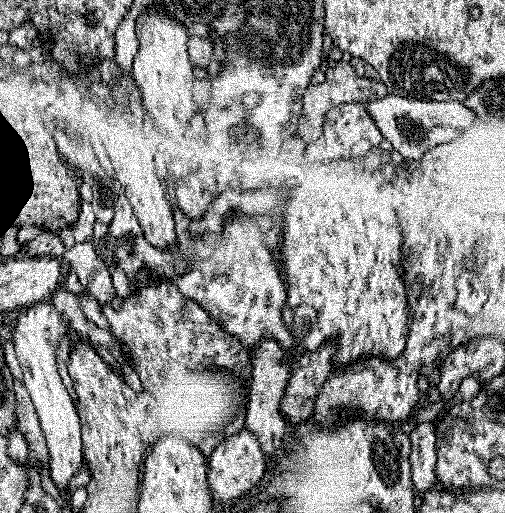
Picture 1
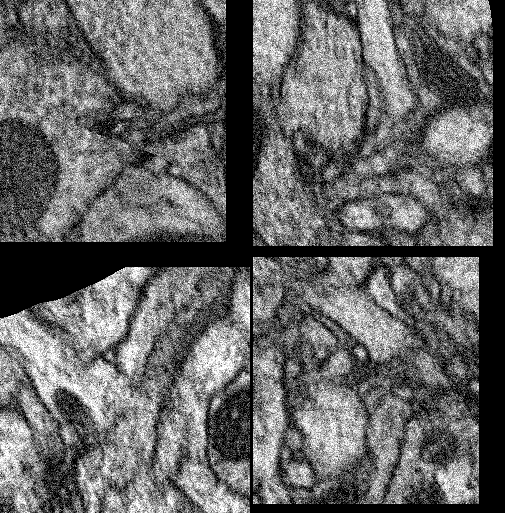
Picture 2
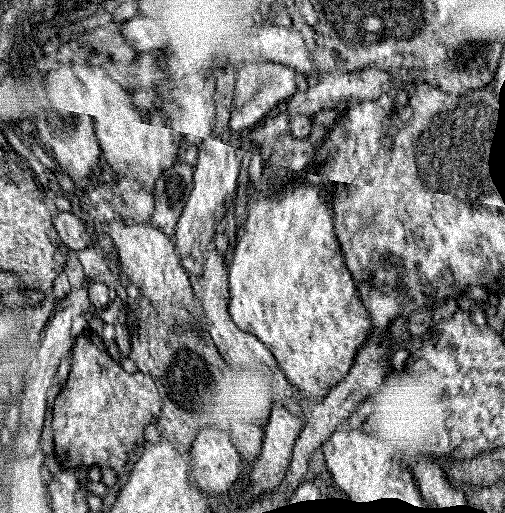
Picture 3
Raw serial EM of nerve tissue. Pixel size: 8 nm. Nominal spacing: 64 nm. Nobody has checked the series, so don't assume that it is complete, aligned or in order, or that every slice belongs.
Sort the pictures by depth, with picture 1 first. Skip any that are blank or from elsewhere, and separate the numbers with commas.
1, 2, 3

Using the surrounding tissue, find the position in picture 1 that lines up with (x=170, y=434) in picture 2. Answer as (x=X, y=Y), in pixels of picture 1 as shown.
(x=293, y=406)

